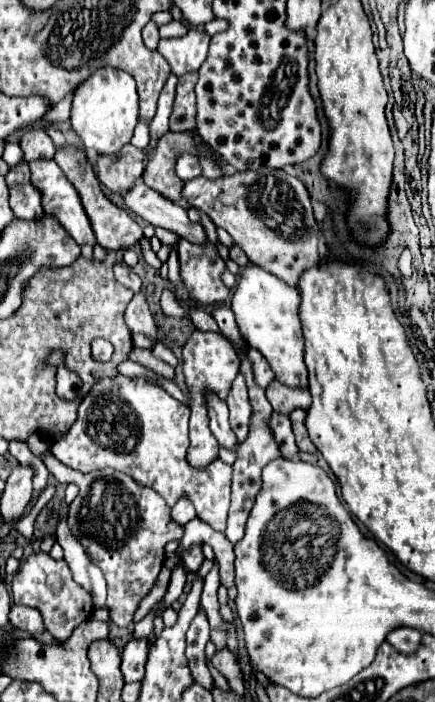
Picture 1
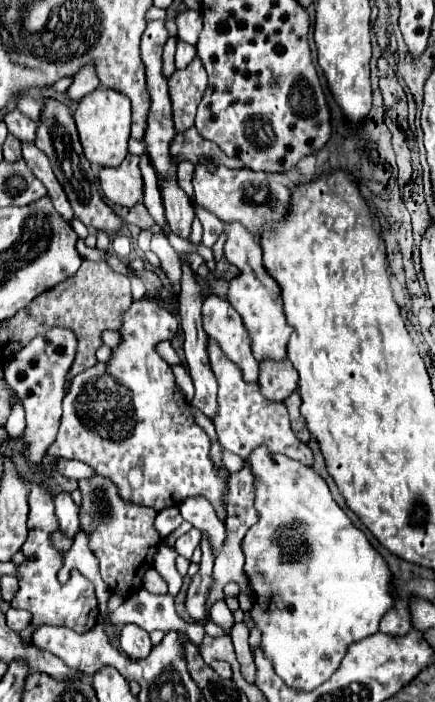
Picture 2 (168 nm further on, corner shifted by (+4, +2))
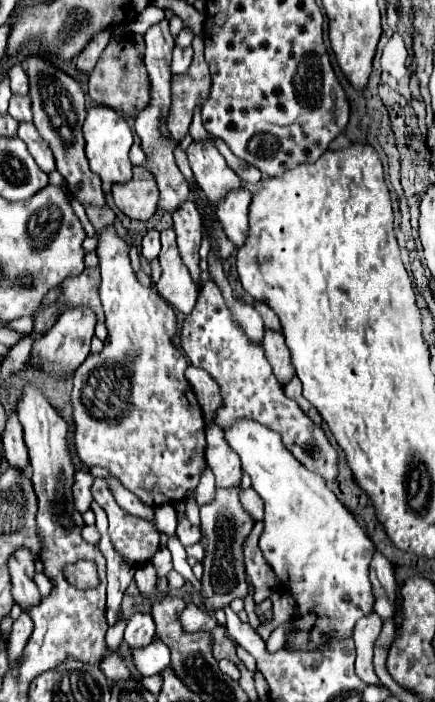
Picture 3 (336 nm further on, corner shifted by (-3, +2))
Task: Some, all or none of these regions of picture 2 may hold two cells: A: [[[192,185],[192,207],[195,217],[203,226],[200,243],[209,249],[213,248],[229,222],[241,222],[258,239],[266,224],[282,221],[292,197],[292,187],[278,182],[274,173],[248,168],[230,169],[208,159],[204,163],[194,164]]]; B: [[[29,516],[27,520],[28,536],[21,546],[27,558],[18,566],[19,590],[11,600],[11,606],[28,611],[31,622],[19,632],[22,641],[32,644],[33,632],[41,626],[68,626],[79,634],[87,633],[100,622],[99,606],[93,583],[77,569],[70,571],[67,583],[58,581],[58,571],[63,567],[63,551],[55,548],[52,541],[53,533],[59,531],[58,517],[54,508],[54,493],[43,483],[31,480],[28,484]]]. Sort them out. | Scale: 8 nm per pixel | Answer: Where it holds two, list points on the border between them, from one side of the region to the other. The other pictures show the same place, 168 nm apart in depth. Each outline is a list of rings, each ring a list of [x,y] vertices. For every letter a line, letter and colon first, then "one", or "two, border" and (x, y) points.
A: two, border (193, 196), (201, 206), (214, 214), (224, 224)
B: one

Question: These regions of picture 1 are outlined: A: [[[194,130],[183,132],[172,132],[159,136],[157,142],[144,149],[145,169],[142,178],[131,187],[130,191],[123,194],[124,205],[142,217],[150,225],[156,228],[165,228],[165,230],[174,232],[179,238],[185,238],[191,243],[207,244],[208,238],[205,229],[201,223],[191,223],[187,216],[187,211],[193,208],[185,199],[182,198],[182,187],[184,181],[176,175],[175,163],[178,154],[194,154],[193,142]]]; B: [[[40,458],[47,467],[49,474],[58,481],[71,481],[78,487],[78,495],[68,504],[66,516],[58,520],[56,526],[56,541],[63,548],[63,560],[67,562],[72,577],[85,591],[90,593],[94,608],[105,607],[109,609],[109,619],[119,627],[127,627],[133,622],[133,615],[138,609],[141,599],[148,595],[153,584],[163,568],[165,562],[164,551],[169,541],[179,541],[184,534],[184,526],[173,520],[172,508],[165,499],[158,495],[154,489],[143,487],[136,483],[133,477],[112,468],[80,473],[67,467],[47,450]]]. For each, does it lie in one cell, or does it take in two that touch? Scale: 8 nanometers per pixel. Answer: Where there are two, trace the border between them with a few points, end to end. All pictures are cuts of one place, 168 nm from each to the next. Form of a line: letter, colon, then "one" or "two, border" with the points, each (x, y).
A: two, border (139, 180), (144, 181), (160, 194), (187, 210)
B: two, border (66, 516), (65, 522), (71, 534), (102, 572), (107, 591), (106, 604)

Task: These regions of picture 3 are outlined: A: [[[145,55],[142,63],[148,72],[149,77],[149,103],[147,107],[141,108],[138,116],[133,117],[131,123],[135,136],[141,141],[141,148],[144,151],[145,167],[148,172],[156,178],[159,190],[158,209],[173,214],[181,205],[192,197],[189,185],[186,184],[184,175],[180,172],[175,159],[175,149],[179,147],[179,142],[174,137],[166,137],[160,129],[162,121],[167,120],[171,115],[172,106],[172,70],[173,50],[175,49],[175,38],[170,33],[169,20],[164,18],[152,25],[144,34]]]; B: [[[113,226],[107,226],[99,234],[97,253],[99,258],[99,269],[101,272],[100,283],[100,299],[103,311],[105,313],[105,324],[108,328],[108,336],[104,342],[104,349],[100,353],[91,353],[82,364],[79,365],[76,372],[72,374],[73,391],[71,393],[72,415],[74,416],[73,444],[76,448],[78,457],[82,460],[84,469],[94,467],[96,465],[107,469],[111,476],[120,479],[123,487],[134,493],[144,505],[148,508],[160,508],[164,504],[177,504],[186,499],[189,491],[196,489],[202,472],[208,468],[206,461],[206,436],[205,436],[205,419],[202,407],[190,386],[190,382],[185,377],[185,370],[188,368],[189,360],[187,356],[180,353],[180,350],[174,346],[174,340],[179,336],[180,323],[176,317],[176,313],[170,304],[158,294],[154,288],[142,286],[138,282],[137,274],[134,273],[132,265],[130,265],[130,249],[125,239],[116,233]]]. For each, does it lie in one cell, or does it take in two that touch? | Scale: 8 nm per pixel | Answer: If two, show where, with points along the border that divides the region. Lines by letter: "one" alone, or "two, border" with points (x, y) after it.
A: one
B: one

